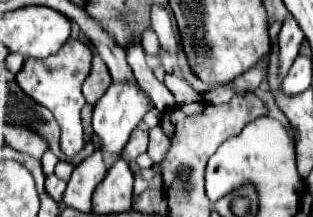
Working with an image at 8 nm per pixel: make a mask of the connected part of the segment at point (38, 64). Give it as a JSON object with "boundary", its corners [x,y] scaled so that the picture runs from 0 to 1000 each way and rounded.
{"boundary":[[[217,180],[204,198],[204,217],[166,253],[166,263],[141,263],[141,272],[83,272],[77,309],[58,327],[51,373],[64,392],[64,410],[102,447],[121,484],[141,484],[147,502],[166,512],[166,530],[179,539],[198,622],[192,622],[192,677],[198,696],[230,724],[243,714],[262,668],[268,668],[268,613],[262,613],[262,567],[256,567],[256,512],[275,484],[268,438],[262,438],[262,382],[288,336],[288,300],[294,300],[294,235],[268,189],[249,180]]]}

